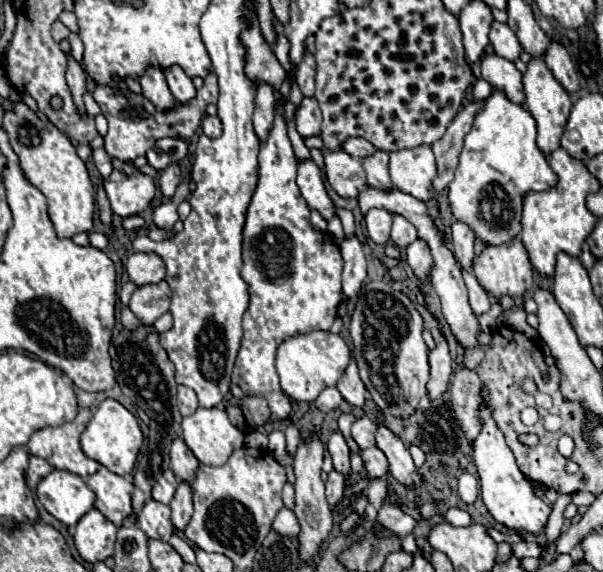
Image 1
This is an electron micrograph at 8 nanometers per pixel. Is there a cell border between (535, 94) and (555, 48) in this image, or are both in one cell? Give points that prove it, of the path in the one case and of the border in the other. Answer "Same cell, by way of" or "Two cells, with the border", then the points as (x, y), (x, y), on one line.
Two cells, with the border (543, 59), (550, 72), (554, 75), (554, 78), (570, 95)

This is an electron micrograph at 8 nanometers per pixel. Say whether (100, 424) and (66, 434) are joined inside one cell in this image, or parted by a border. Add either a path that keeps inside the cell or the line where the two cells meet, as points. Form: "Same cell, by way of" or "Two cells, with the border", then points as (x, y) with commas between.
Two cells, with the border (94, 409), (92, 419), (88, 422), (82, 434), (81, 447), (88, 458), (99, 462), (102, 467)

